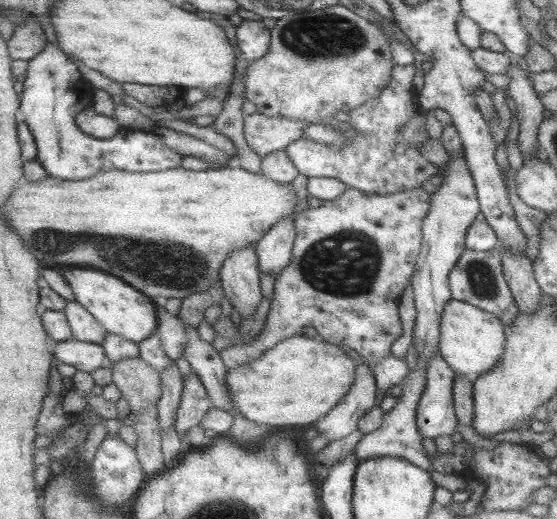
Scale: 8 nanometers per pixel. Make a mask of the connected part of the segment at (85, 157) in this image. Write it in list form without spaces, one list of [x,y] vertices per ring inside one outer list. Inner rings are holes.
[[[49,43],[44,53],[40,53],[35,58],[24,82],[22,111],[27,115],[26,121],[30,124],[38,140],[39,160],[44,164],[50,175],[60,179],[80,181],[80,179],[90,179],[94,175],[100,175],[100,173],[113,169],[146,173],[146,171],[166,171],[166,169],[174,169],[184,165],[185,155],[172,149],[156,131],[123,129],[112,139],[98,139],[92,134],[86,133],[80,127],[78,116],[87,108],[93,107],[96,88],[84,78],[79,65],[68,53],[64,53],[60,45]]]

